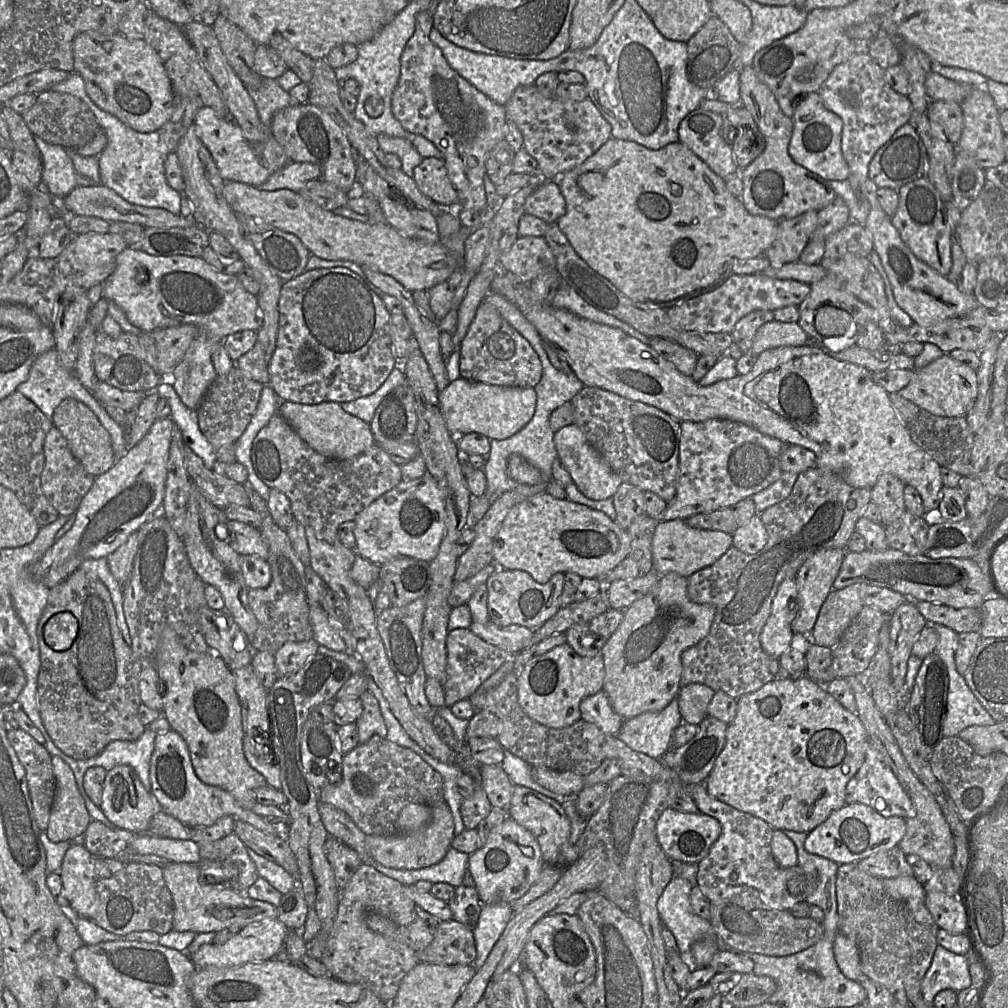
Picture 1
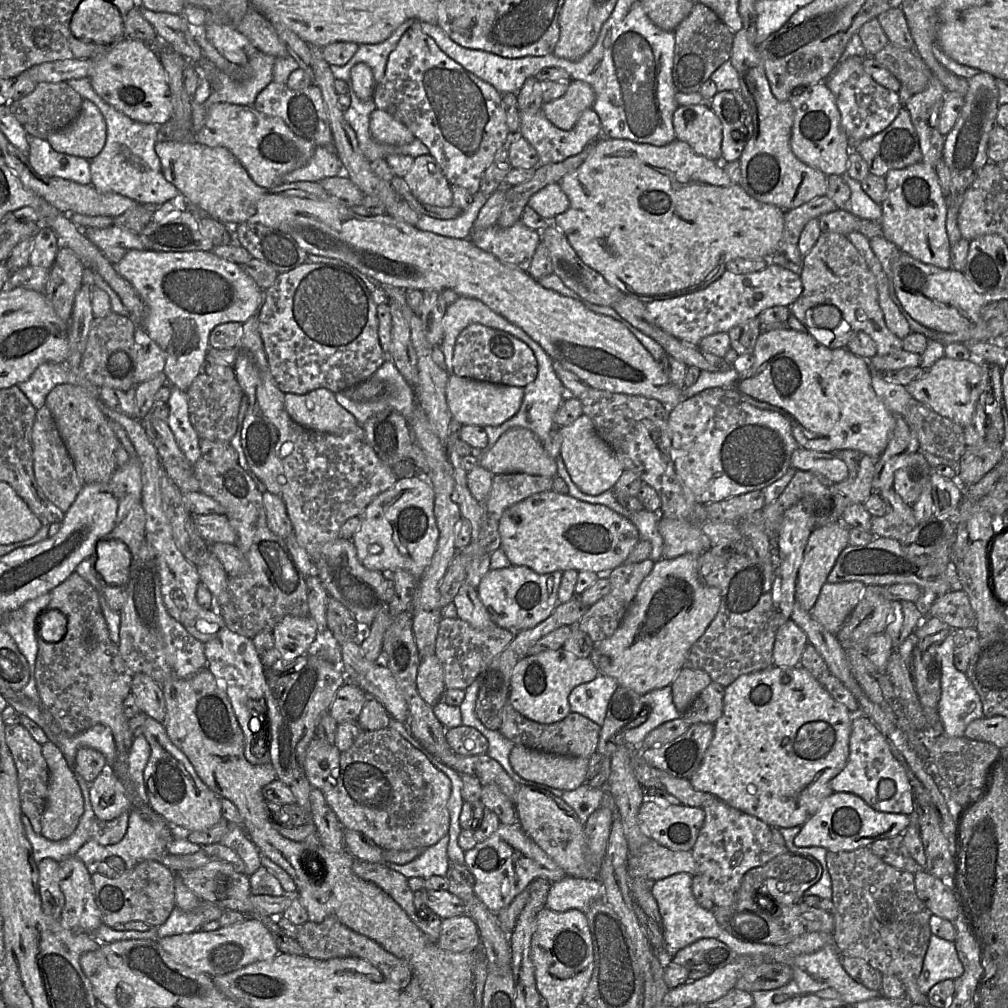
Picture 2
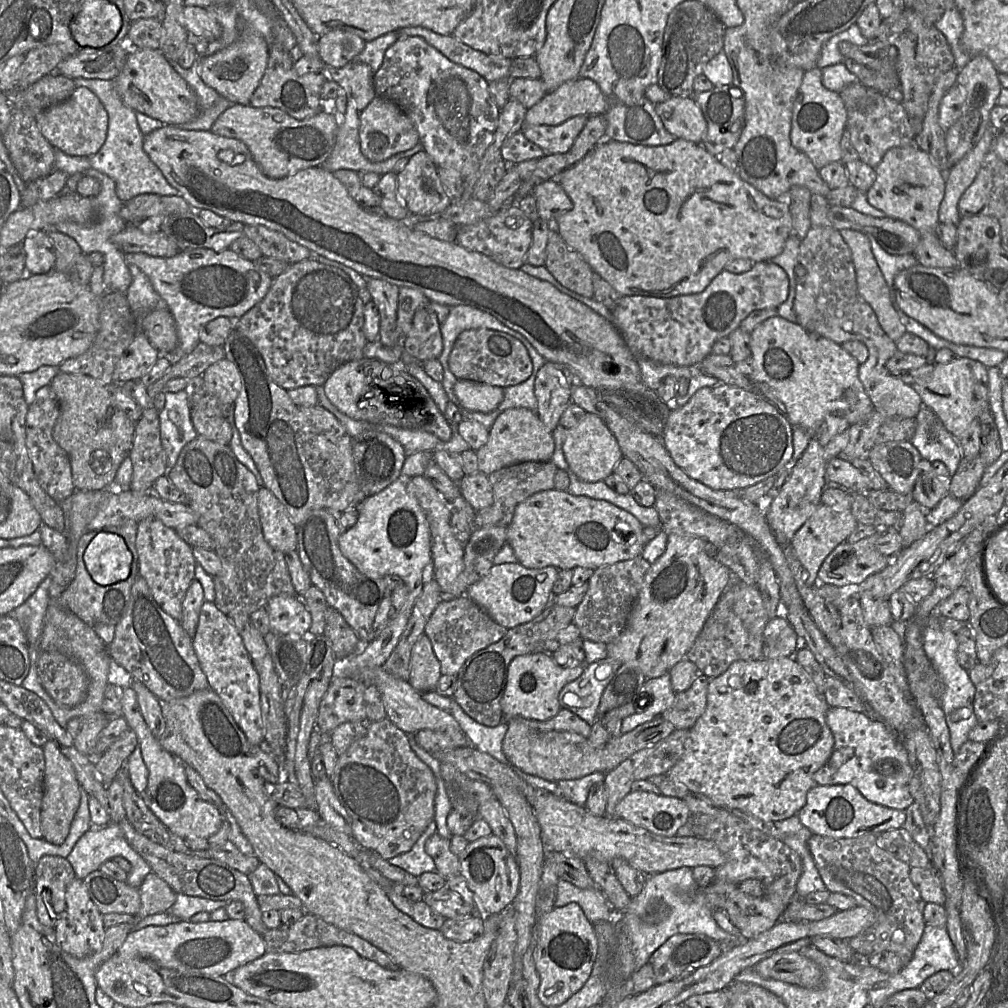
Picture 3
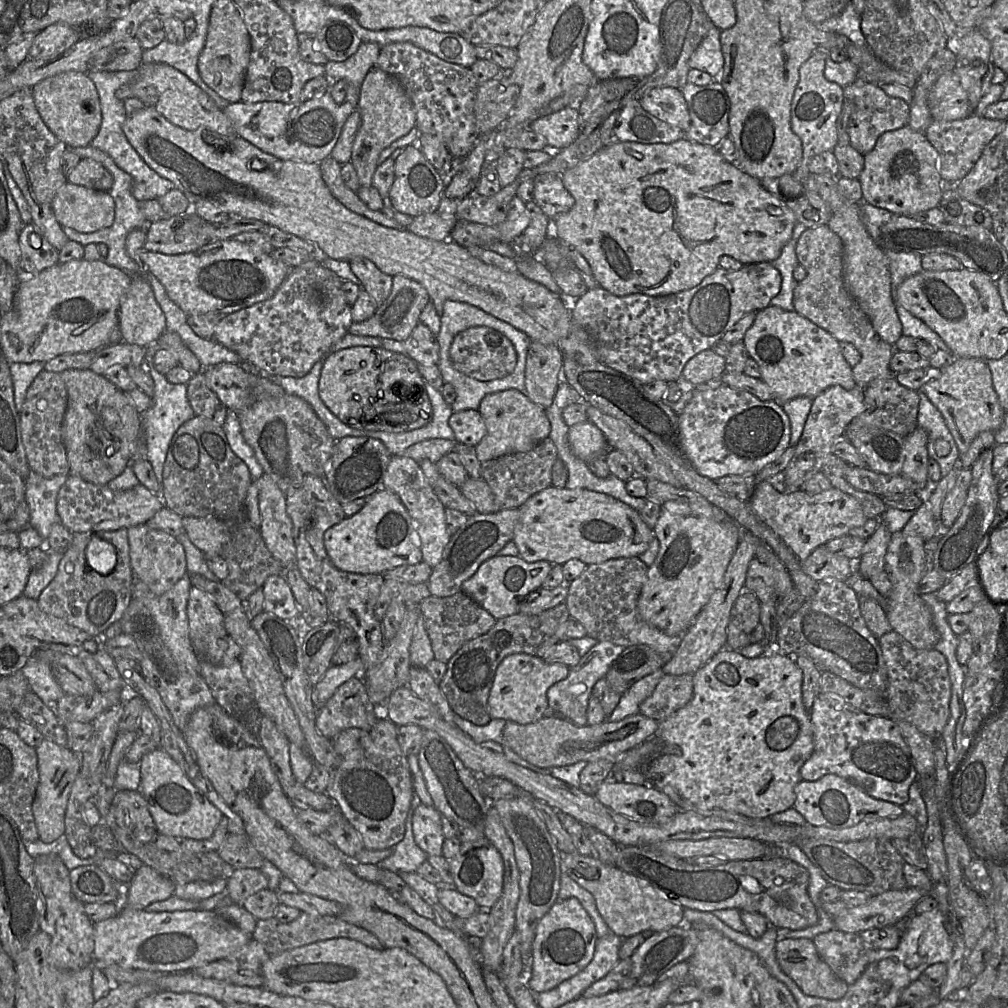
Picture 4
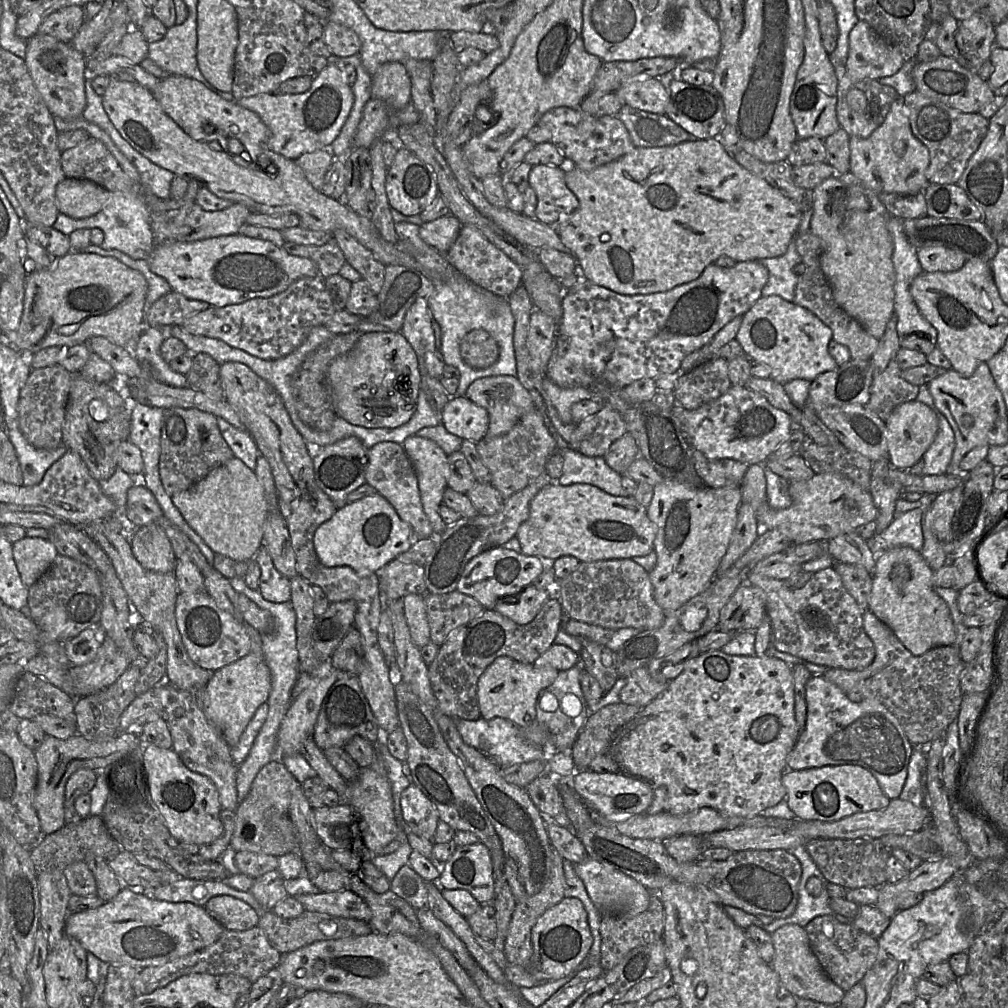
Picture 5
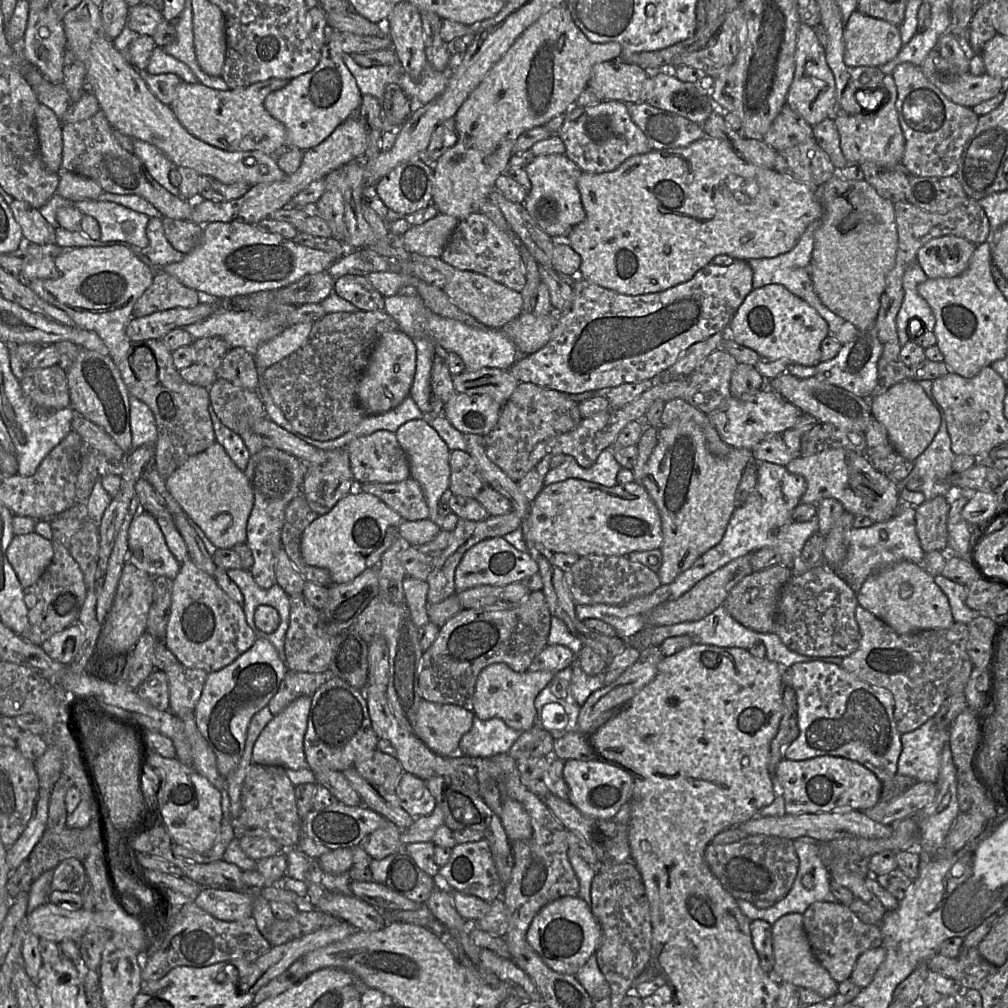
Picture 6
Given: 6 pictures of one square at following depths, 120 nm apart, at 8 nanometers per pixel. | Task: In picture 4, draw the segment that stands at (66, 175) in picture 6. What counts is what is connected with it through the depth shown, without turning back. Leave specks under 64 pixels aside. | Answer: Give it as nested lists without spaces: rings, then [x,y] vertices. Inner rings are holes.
[[[69,181],[58,189],[52,200],[52,209],[60,225],[82,233],[110,226],[114,220],[114,208],[114,200],[107,191]]]

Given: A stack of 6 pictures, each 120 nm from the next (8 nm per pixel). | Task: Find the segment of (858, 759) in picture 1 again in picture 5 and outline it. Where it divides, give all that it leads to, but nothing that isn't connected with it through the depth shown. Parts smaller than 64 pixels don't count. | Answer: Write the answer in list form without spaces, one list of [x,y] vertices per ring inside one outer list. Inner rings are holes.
[[[714,649],[701,652],[692,658],[684,670],[669,681],[664,692],[640,708],[634,718],[615,734],[608,754],[619,764],[624,773],[647,783],[653,791],[659,787],[666,789],[664,811],[685,814],[702,807],[711,807],[726,815],[753,817],[761,814],[766,808],[778,804],[782,799],[786,799],[782,775],[787,770],[787,756],[795,746],[799,735],[794,712],[792,666],[772,655],[769,657],[730,655],[722,649]]]

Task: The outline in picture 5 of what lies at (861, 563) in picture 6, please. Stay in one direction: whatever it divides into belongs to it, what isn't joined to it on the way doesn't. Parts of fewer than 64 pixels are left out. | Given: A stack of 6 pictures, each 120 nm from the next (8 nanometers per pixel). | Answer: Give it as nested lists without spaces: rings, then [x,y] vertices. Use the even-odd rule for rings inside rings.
[[[920,507],[895,516],[883,532],[867,541],[869,548],[876,555],[899,546],[921,552],[924,543],[922,519],[923,511]]]

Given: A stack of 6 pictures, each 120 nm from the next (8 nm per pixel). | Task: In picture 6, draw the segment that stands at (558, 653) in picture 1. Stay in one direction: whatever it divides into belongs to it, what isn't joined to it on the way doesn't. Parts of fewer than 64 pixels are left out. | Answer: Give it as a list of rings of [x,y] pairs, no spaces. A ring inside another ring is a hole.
[[[494,663],[485,667],[478,675],[473,696],[474,716],[481,720],[502,719],[513,730],[523,732],[535,725],[535,698],[553,679],[555,672],[516,672],[505,663]]]

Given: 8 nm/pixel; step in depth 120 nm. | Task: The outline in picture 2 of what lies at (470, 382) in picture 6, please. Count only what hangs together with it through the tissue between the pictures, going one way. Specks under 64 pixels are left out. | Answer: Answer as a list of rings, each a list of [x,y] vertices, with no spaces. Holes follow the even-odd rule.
[[[513,427],[504,432],[497,442],[478,457],[479,466],[496,474],[526,473],[554,478],[557,475],[556,460],[545,451],[543,443],[529,429]]]

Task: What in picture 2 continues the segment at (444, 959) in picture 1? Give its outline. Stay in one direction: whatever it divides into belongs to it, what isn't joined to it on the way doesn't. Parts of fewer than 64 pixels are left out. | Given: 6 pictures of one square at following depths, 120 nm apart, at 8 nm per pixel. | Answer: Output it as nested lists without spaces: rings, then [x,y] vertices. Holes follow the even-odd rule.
[[[467,914],[442,920],[437,944],[451,952],[473,952],[480,946],[480,933]]]

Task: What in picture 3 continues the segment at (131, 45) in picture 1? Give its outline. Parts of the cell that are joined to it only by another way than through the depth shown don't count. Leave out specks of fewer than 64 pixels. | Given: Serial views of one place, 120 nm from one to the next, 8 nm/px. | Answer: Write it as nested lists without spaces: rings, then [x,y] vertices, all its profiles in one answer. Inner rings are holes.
[[[131,48],[115,82],[120,98],[128,107],[164,125],[183,125],[201,110],[195,92],[159,49]]]

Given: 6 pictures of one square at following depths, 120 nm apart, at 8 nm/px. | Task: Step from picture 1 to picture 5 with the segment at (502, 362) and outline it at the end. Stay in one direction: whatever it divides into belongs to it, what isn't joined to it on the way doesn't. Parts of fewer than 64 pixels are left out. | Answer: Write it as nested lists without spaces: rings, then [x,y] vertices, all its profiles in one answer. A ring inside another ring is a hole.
[[[475,329],[462,338],[460,354],[467,365],[475,369],[484,369],[497,361],[499,348],[486,330]]]

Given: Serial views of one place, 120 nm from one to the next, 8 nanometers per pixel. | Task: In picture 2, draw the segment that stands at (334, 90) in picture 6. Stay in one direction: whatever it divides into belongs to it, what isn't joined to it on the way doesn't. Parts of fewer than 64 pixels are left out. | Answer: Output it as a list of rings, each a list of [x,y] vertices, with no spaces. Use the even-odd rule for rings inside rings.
[[[217,103],[209,108],[204,126],[195,134],[195,140],[209,147],[227,148],[244,166],[253,181],[266,188],[282,184],[282,177],[308,163],[316,149],[311,141],[294,134],[282,119],[265,115],[254,106],[229,103]]]

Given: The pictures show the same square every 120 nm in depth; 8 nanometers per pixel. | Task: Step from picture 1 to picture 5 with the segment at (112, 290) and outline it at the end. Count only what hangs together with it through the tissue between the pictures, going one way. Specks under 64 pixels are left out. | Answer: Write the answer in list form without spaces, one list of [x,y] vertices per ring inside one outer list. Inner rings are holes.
[[[240,233],[191,242],[156,243],[147,260],[151,271],[165,278],[172,290],[187,298],[201,300],[218,307],[242,303],[256,297],[270,297],[285,290],[299,278],[319,274],[317,266],[310,259],[291,255],[270,241],[251,238]]]

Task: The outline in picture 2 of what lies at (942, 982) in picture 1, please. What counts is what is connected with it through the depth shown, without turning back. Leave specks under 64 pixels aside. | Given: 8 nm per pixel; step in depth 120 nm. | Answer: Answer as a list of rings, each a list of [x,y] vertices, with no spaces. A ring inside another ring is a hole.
[[[931,935],[917,983],[922,993],[946,979],[956,980],[964,972],[954,942]]]

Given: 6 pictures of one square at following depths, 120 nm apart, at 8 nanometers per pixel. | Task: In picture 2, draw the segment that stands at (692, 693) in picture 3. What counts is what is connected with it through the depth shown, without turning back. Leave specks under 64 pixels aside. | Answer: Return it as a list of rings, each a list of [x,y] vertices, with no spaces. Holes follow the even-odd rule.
[[[711,682],[705,687],[680,718],[689,725],[696,723],[714,724],[723,713],[724,688]]]

